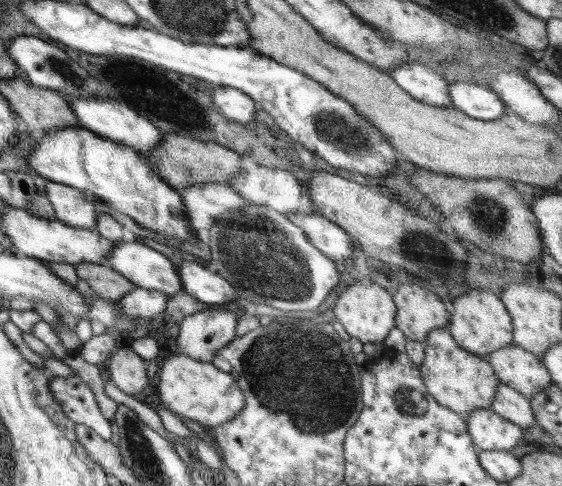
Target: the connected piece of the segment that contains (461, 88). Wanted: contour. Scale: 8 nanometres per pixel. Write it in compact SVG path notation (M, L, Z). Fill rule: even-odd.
M450 82L449 92L453 107L474 119L492 121L510 113L501 97L486 85Z

